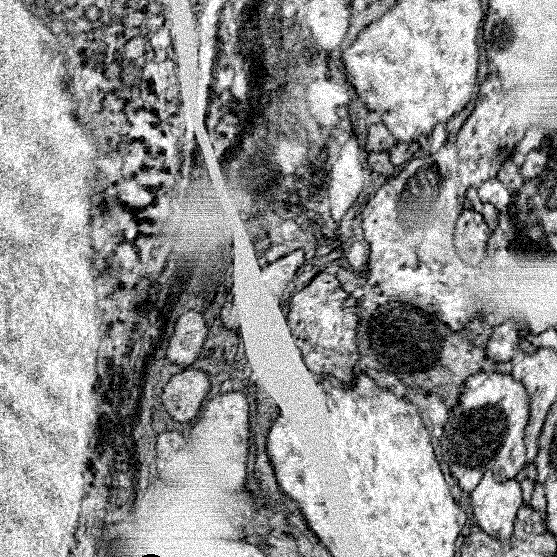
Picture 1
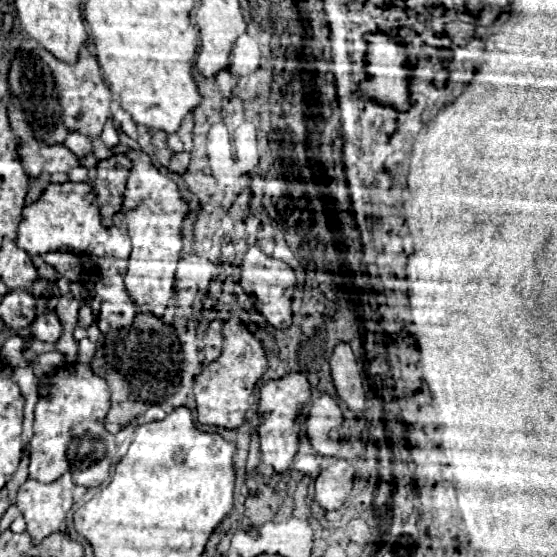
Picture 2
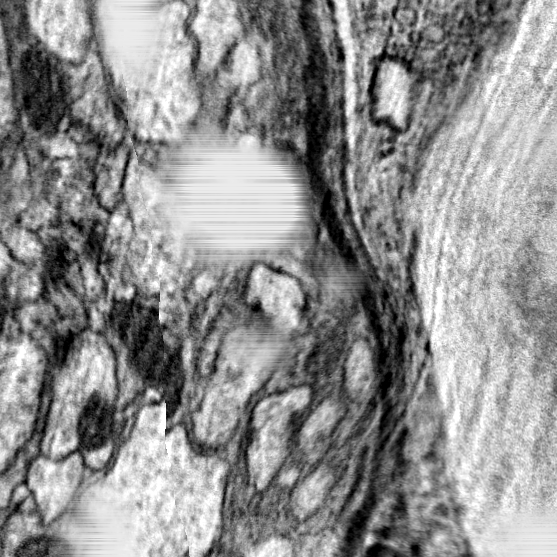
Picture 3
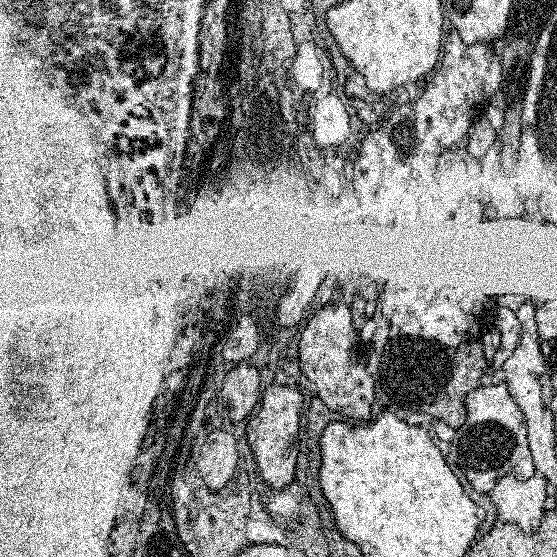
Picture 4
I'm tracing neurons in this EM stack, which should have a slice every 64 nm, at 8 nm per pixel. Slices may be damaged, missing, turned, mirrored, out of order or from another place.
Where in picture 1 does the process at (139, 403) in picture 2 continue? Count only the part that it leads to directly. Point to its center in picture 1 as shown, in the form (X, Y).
(430, 356)

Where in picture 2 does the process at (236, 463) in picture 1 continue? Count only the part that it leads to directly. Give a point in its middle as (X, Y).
(279, 401)

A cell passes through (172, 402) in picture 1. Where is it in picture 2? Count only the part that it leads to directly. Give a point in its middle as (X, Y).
(325, 414)

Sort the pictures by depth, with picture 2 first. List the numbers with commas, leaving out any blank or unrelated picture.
2, 3, 4, 1

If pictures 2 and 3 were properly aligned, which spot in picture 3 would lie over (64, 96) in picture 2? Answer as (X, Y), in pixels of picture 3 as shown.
(68, 93)

